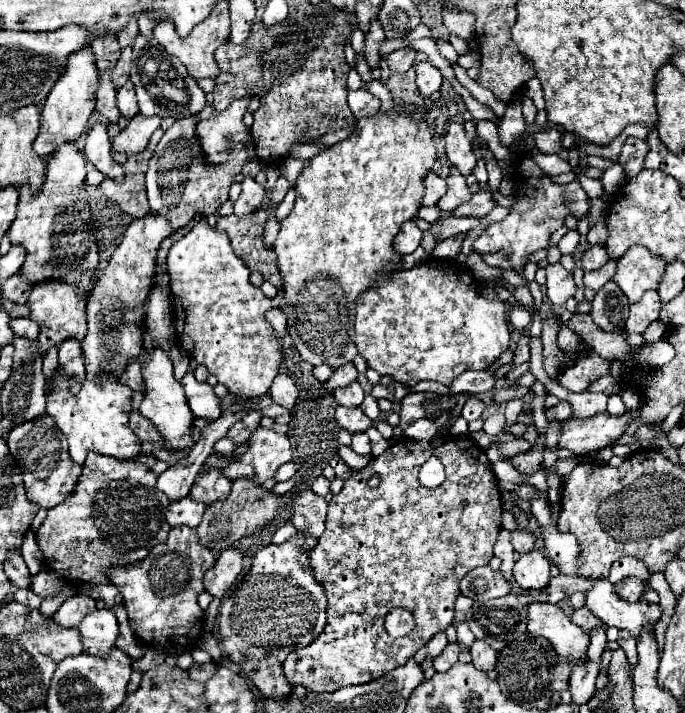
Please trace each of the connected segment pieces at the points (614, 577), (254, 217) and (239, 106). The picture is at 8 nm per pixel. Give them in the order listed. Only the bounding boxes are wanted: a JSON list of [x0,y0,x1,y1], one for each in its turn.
[[608,557,650,583],[216,207,282,289],[196,95,252,161]]

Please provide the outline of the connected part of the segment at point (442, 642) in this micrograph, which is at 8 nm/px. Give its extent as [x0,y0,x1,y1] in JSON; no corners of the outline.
[414,631,448,663]

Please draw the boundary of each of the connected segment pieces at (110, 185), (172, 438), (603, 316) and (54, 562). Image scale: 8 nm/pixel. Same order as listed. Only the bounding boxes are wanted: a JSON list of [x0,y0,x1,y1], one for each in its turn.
[[100,129,164,217],[140,347,194,451],[592,281,628,333],[36,453,170,583]]

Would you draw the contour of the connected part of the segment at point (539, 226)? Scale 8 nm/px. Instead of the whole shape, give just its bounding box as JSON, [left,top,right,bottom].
[474,155,590,273]

